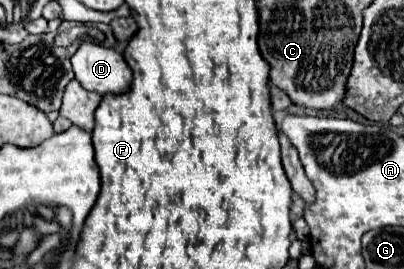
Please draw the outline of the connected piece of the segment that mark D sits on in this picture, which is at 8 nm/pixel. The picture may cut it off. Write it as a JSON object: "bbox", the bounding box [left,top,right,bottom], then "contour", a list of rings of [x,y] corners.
{"bbox":[71,42,131,94],"contour":[[[83,42],[71,56],[77,82],[99,94],[125,92],[131,84],[131,68],[115,48]]]}

